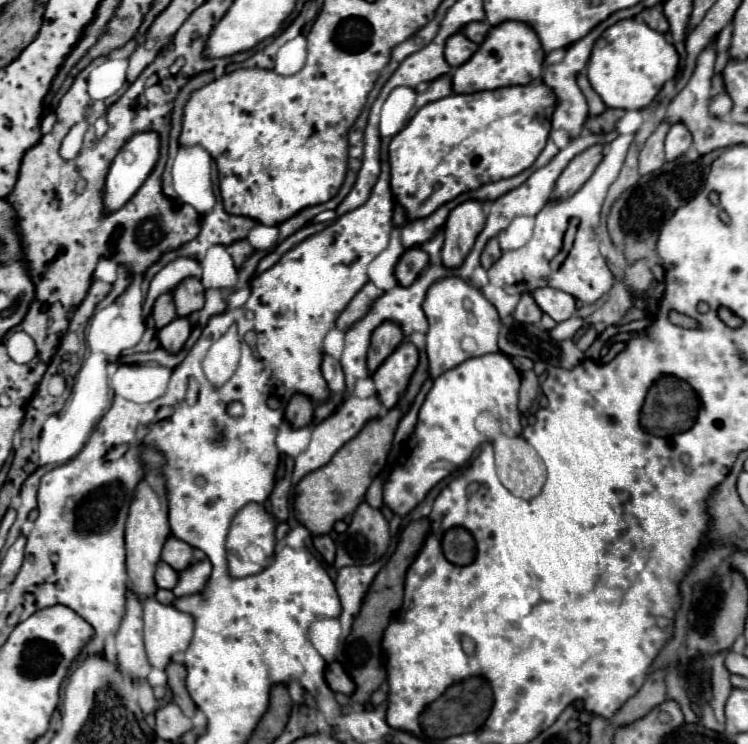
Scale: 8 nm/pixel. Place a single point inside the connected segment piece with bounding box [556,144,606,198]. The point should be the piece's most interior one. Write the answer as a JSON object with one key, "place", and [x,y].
{"place":[578,171]}

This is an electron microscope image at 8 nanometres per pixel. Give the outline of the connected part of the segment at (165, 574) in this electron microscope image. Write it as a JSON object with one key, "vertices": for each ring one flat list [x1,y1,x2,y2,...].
{"vertices":[[158,562,154,580,156,580,156,586,158,586,158,588,168,588,168,590,172,590,172,588,176,586,176,582,178,582,178,572,176,572,174,568,170,568,166,562]]}

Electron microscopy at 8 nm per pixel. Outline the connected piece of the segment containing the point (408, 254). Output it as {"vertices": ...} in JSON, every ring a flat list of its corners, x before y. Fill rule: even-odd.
{"vertices":[[418,246,408,248,400,256,400,260,398,260,396,268,394,268,394,276,396,276,398,284,400,286,410,286,418,278,418,274,422,272,422,268,426,264,428,264,428,254,422,248,418,248]]}

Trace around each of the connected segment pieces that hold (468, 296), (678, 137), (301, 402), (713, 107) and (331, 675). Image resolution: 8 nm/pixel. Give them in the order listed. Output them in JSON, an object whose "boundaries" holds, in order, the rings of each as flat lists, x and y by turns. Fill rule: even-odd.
{"boundaries":[[[448,276,438,282,434,282,424,298,424,314,428,318,428,332,426,332,426,352,430,362,430,376,436,378,438,374,444,374,446,370,462,364,466,358,498,352,496,340,500,332,500,316,494,310,494,306,484,298,484,294,472,286,470,282],[462,338,474,338,478,344,476,352,466,352,462,348]],[[682,122,672,124,666,134,666,160,676,160,684,152,688,152,690,146,692,146,692,136,686,130,686,126,682,126]],[[294,394,286,406,284,418,292,426,302,428,302,426,310,426,312,416,314,416,314,402,306,394]],[[722,92,722,94,718,94,718,96,712,98,712,102,710,102,710,112,712,112,714,116,726,118,726,116,730,114,730,110,732,110,732,102,730,102,730,96,728,96,726,92]],[[332,662,326,666,326,682,334,692,340,692,344,696,350,696,354,692,354,682,348,678,344,668,338,662]]]}

